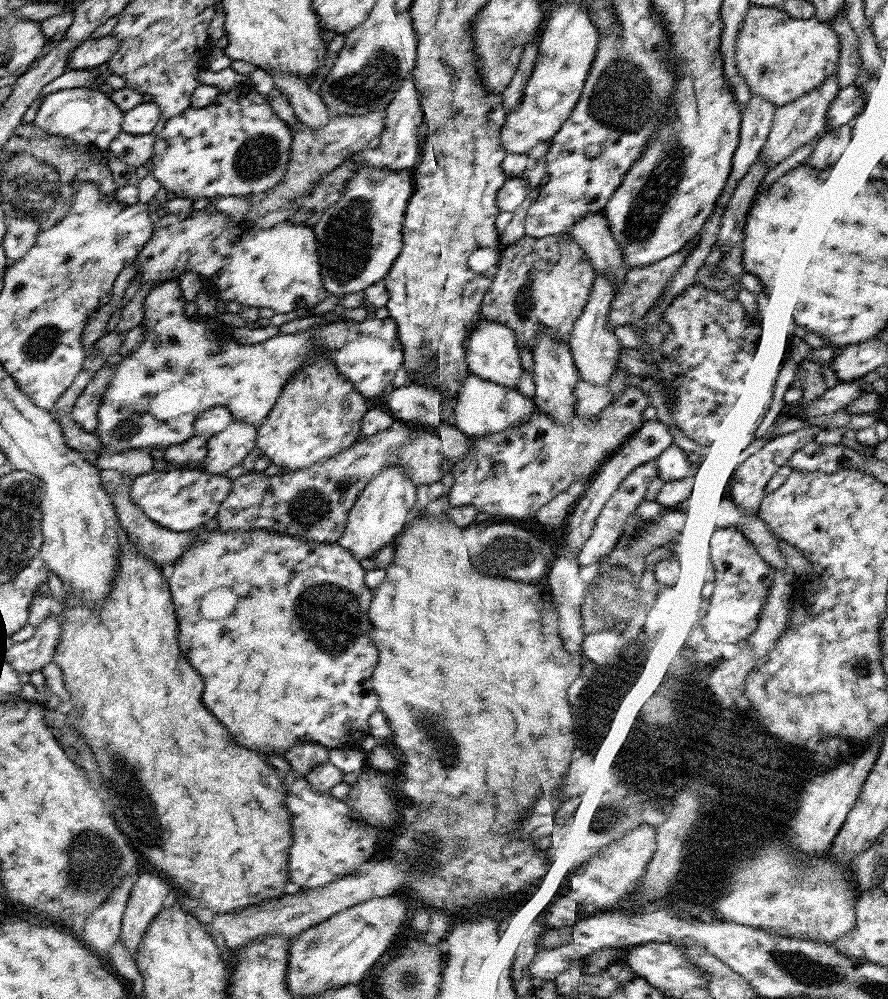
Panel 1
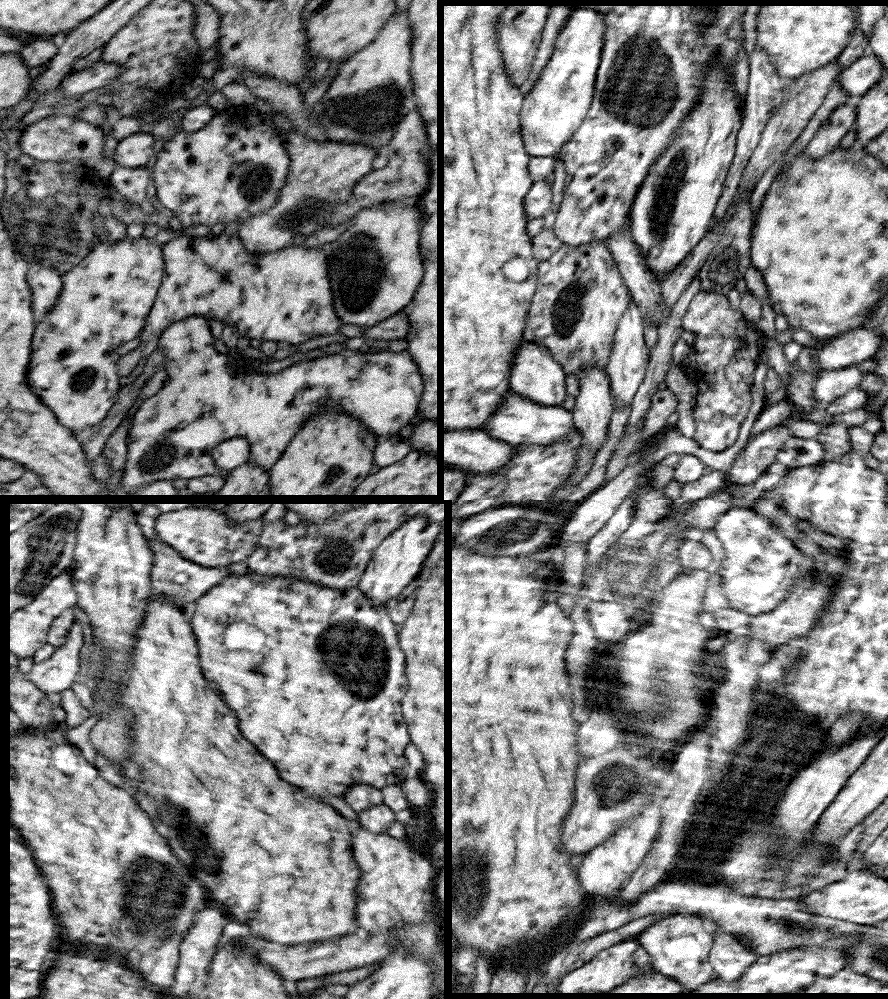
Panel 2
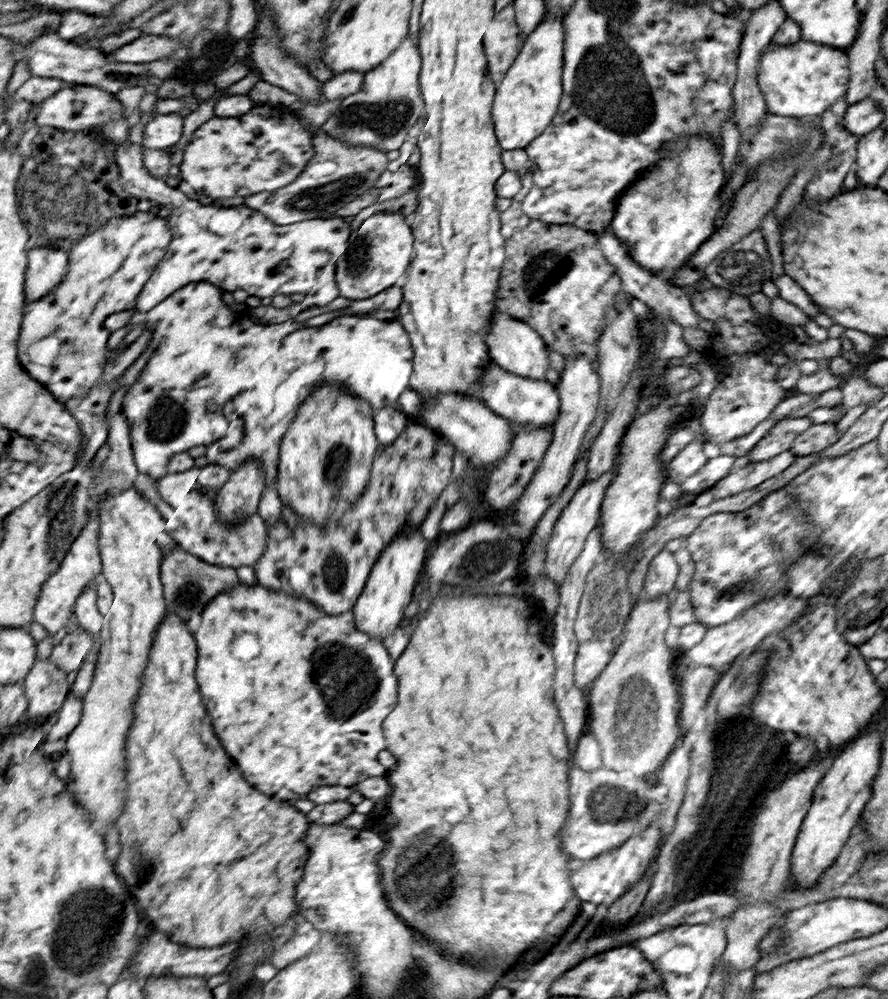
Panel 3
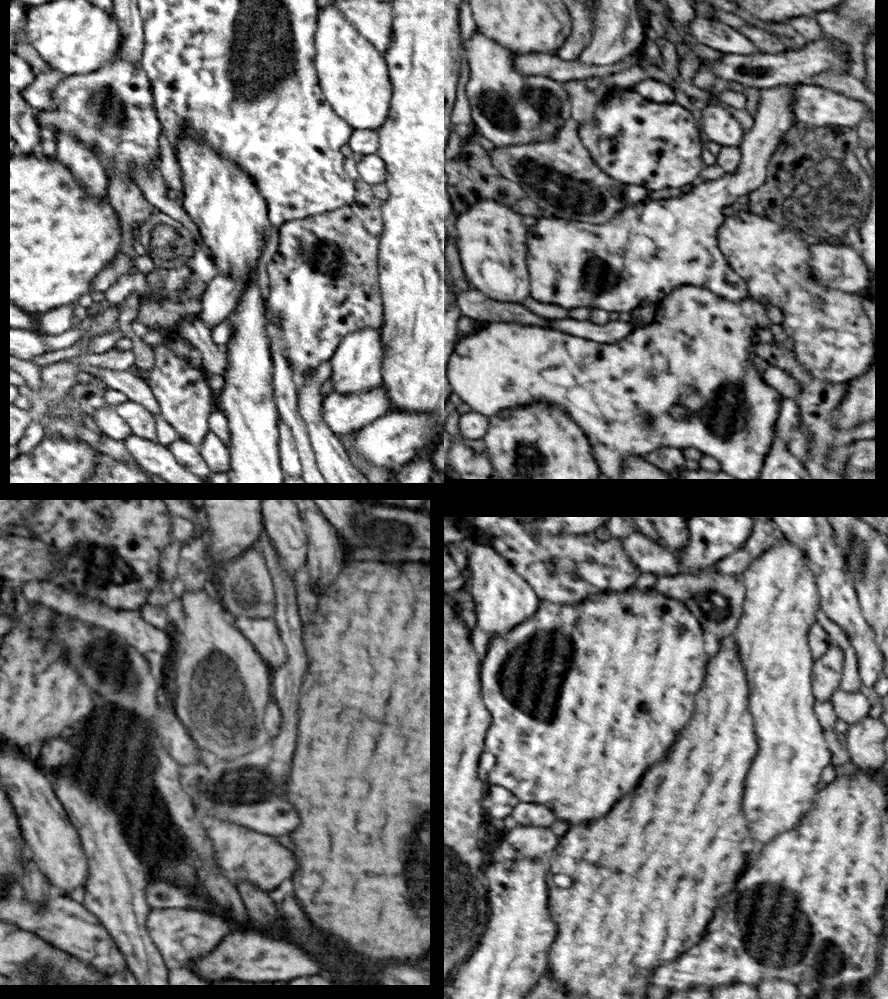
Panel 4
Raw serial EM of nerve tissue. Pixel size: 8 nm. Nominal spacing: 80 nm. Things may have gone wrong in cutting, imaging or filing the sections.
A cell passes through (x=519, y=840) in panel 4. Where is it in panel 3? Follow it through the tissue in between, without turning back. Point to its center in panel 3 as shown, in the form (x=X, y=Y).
(x=330, y=813)

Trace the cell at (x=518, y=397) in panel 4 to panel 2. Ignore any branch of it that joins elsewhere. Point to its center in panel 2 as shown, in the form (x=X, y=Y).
(x=268, y=411)

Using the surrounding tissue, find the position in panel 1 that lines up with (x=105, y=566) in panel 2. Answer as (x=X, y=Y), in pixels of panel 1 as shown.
(x=79, y=540)

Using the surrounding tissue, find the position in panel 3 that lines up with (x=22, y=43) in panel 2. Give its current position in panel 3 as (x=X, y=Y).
(x=58, y=14)

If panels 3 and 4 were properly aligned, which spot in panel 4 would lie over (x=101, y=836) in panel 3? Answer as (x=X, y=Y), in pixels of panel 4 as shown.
(x=771, y=833)

